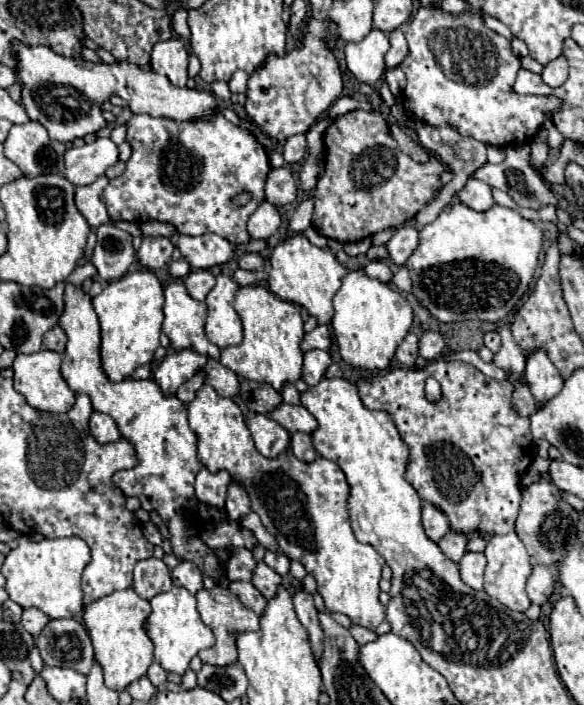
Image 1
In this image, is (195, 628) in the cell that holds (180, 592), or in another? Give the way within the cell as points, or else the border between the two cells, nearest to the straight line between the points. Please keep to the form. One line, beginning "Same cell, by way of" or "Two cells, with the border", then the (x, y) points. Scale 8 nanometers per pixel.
Same cell, by way of (190, 610)

